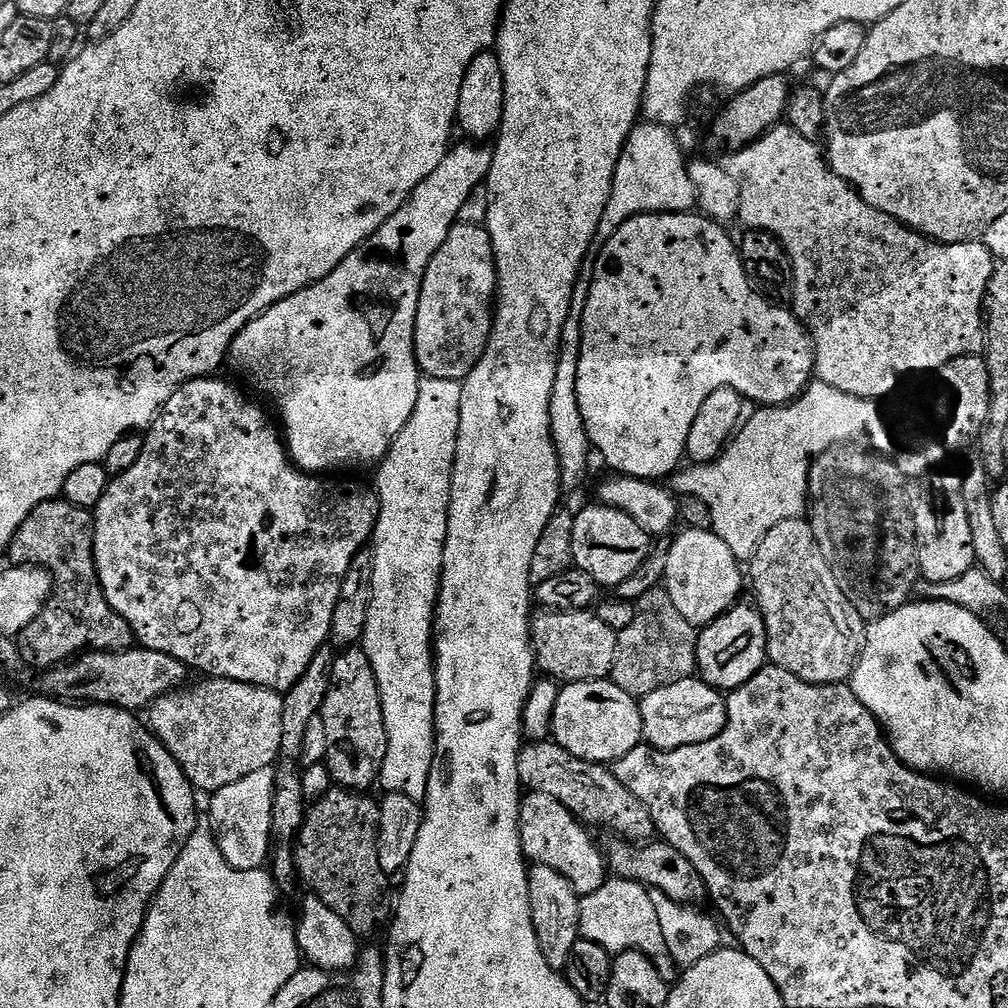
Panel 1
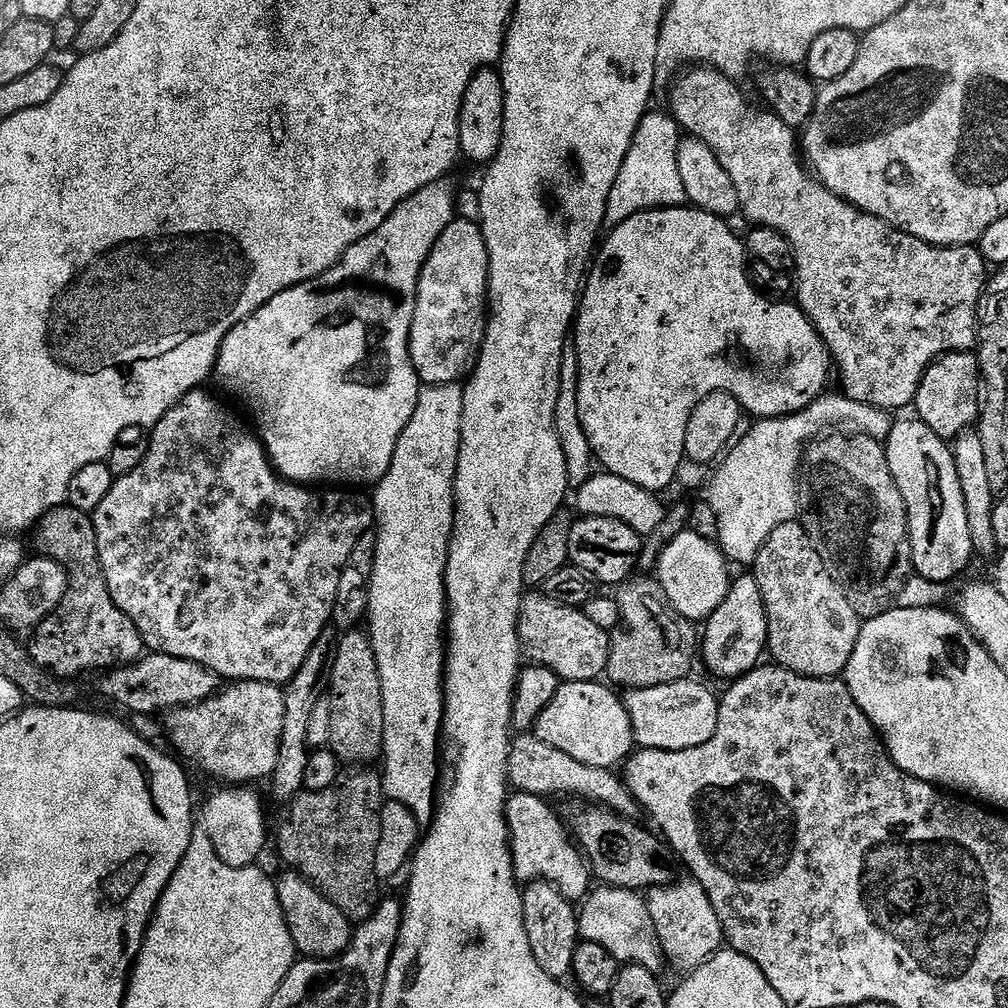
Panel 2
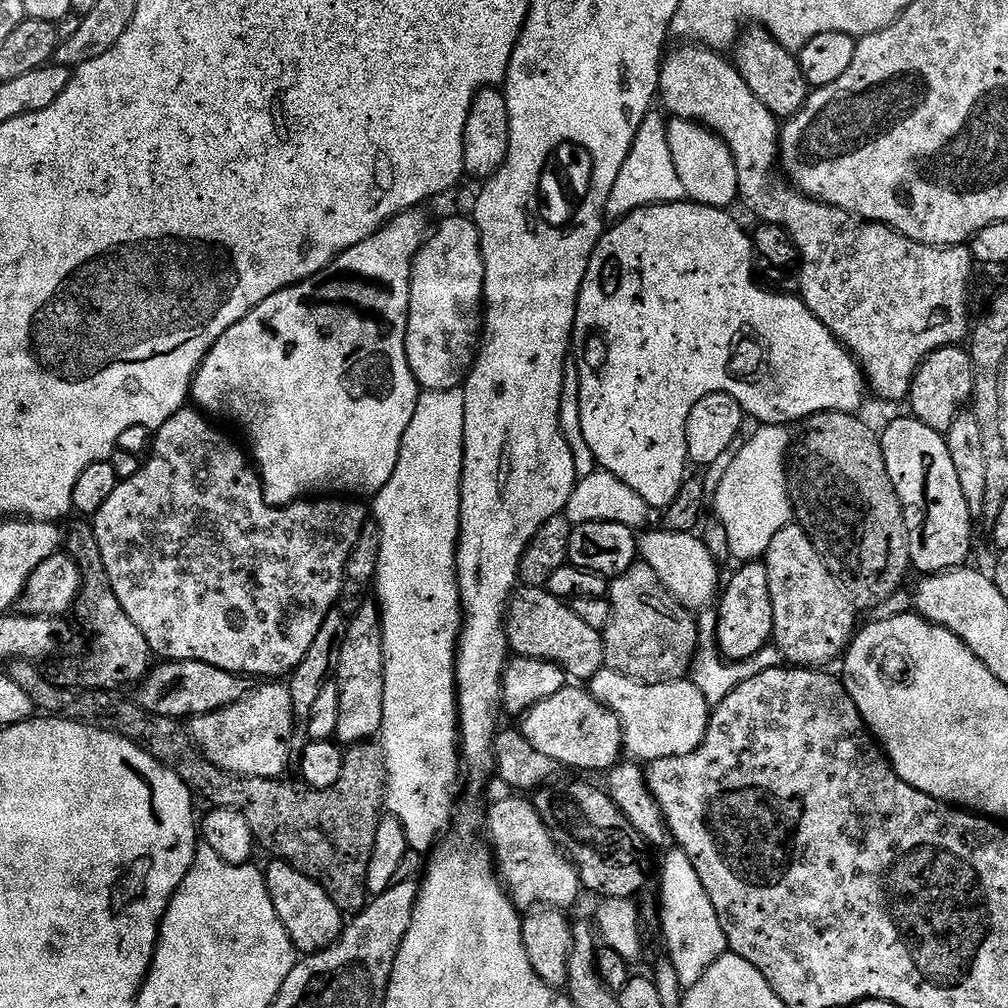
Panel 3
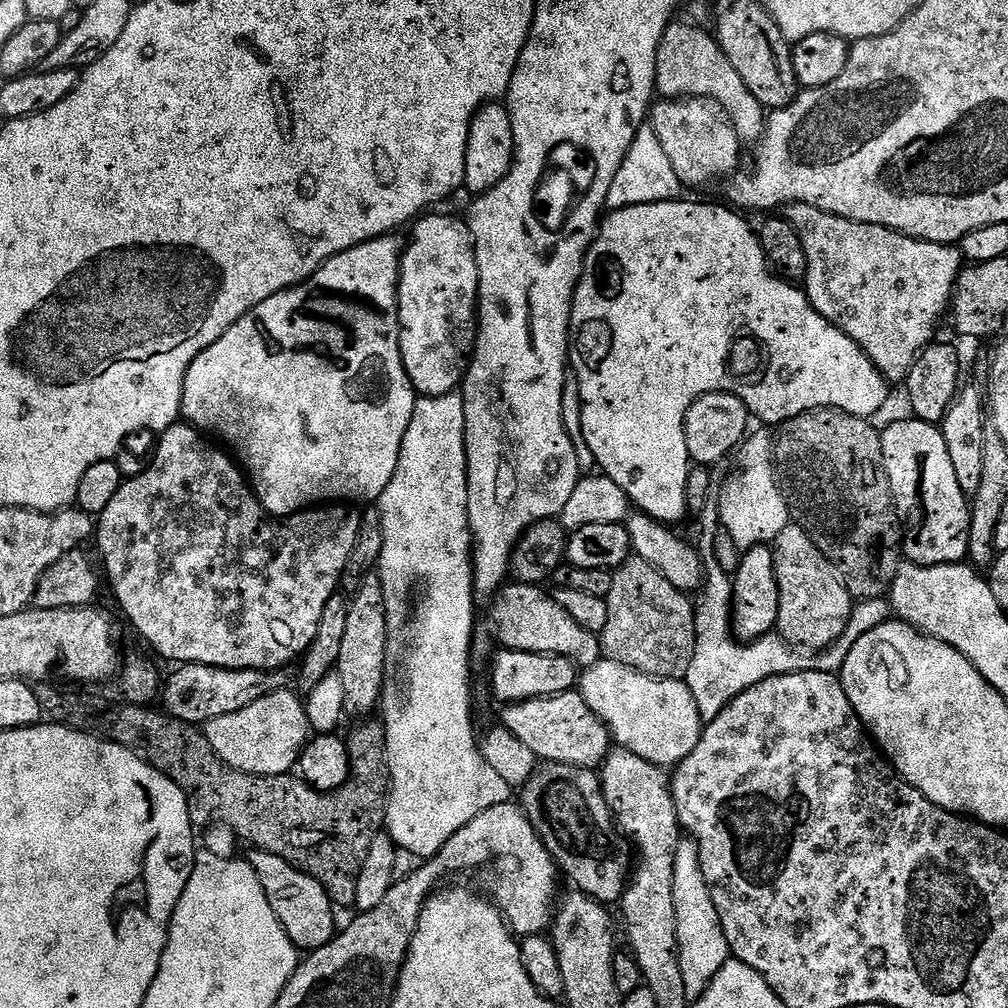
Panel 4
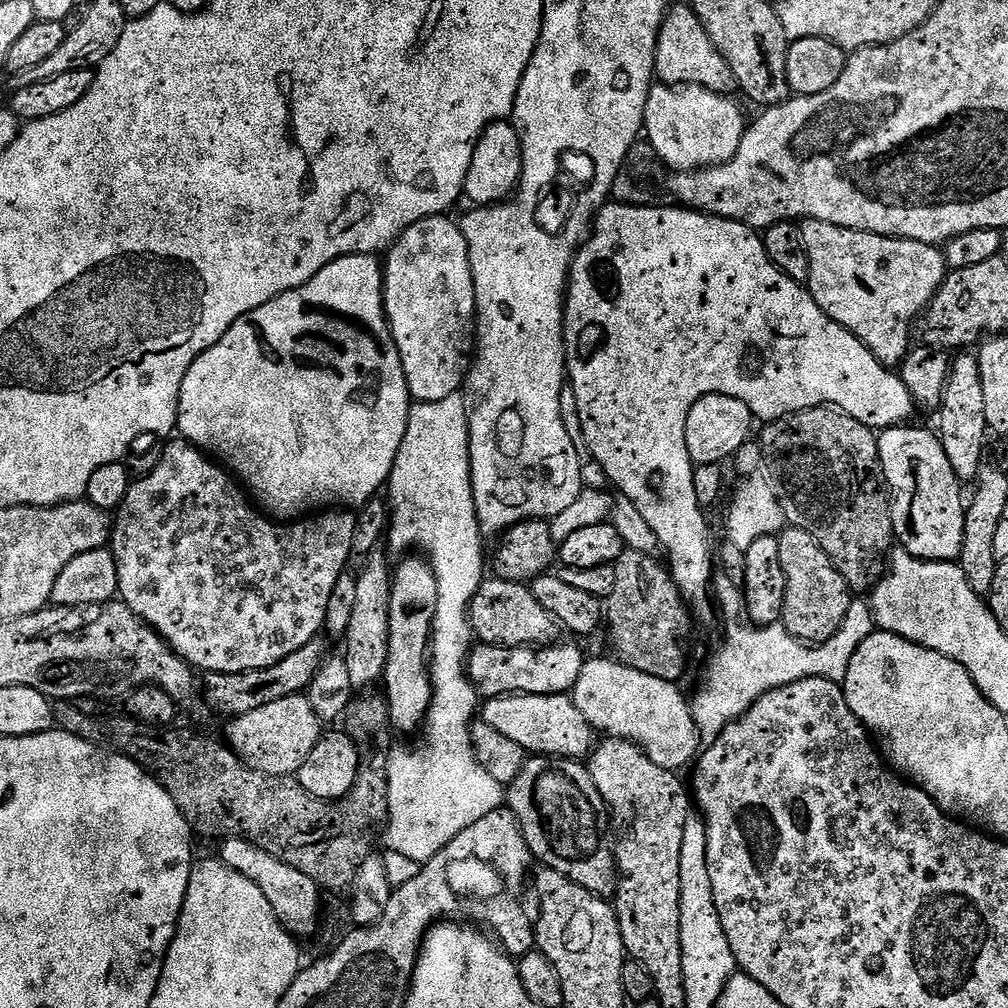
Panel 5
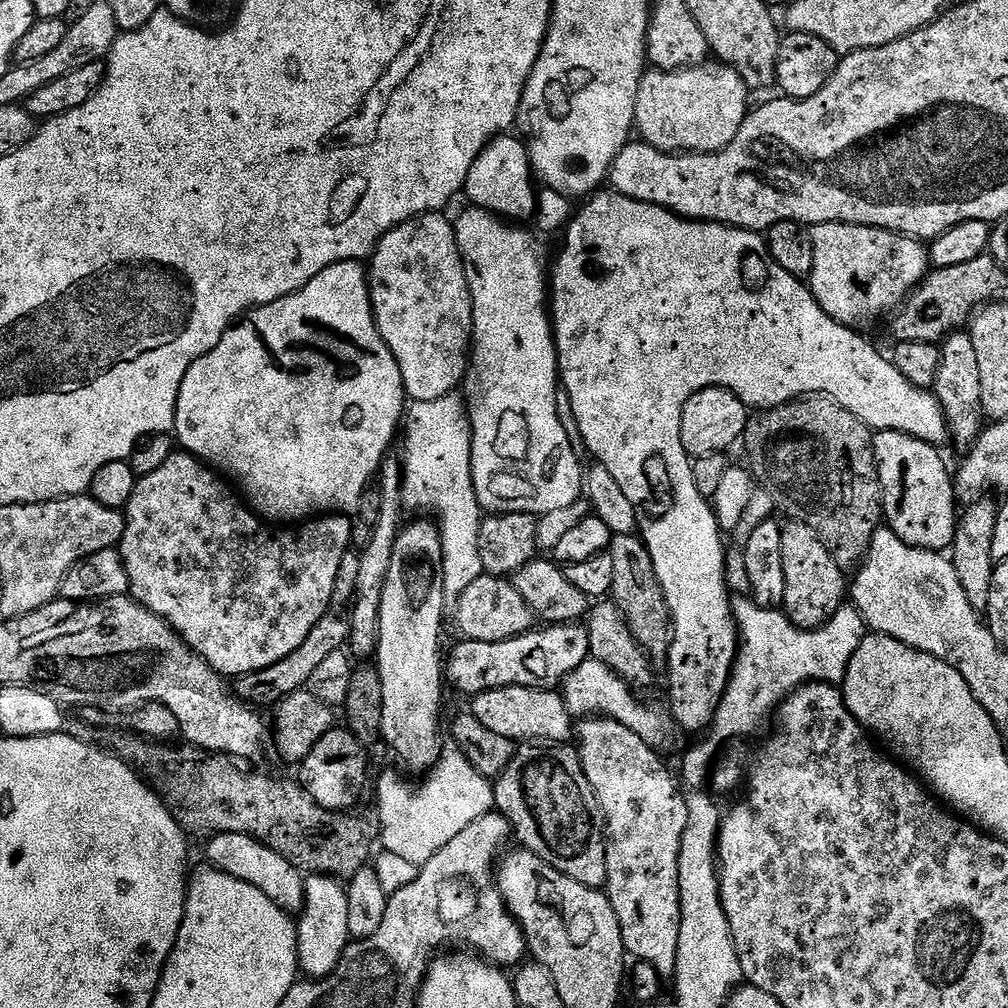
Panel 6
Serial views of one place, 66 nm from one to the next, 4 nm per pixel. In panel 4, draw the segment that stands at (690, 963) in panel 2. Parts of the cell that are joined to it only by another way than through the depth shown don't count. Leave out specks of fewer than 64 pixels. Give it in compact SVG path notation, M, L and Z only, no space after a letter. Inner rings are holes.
M691 838L681 839L674 854L674 914L677 918L678 962L682 966L682 979L686 982L689 1001L695 1002L708 989L718 970L722 970L730 953L726 934L722 934L718 910L714 910L708 883L702 874L698 846Z

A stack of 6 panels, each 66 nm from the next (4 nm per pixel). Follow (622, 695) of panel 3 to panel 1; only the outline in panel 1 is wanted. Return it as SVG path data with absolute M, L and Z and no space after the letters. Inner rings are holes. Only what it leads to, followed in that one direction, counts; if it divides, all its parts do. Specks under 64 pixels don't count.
M699 678L676 682L672 686L655 690L640 700L640 713L644 727L644 740L663 752L673 752L682 746L694 746L714 739L728 721L725 697Z

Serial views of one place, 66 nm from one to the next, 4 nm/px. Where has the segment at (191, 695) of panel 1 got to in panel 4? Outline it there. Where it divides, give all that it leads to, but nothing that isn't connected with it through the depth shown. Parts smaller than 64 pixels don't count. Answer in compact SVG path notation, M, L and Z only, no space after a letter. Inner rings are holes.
M292 690L275 692L266 698L258 698L258 702L246 706L246 710L238 710L238 714L222 714L222 718L208 721L203 725L202 731L210 746L214 746L214 754L234 770L251 776L289 775L299 765L300 756L310 739L310 721L304 709L305 701L295 691L293 692Z

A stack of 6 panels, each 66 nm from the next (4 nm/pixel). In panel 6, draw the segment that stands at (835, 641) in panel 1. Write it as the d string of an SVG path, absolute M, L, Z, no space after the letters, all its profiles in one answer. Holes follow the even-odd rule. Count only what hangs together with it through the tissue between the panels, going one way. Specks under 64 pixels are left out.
M788 520L781 527L780 533L782 534L782 567L786 570L786 598L782 610L799 628L821 628L846 602L845 569L840 568L838 562L834 562L830 550L822 546L818 534L814 534L814 530L810 530L808 524Z

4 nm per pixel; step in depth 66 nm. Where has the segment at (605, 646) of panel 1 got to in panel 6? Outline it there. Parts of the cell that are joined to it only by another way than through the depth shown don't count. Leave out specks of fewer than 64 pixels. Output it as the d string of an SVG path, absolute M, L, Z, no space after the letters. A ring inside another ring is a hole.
M487 574L480 576L474 582L470 582L470 586L466 586L465 593L455 603L454 608L456 608L456 624L460 627L461 632L459 635L466 640L473 640L474 642L506 642L515 636L525 636L534 628L534 617L530 606L526 606L526 598L522 598L522 594L518 594L518 590L514 590L511 579L508 578Z

